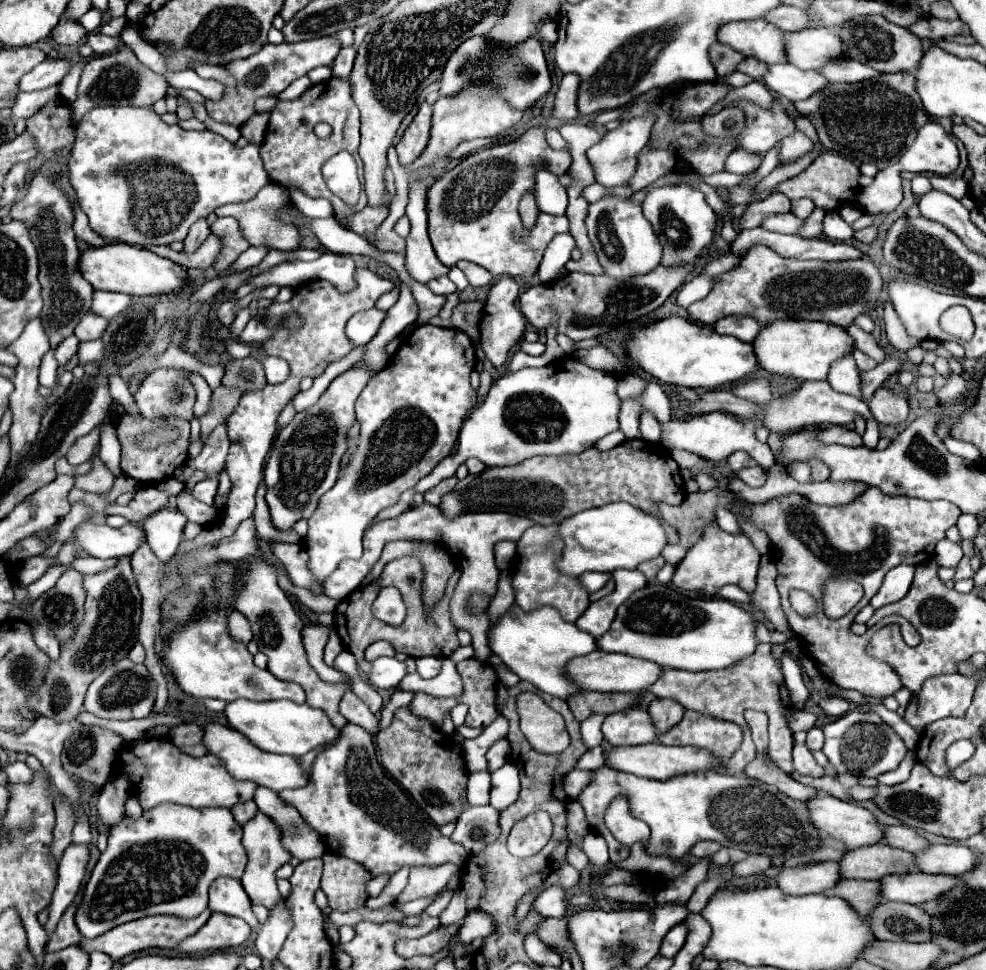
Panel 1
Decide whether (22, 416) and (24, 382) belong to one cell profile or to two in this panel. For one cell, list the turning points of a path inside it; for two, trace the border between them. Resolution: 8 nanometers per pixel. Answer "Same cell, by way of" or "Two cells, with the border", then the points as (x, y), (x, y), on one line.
Same cell, by way of (18, 399)

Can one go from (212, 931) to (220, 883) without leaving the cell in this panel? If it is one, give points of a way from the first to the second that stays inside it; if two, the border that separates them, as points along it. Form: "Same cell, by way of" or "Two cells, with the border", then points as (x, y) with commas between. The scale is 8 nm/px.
Two cells, with the border (212, 913), (242, 918), (249, 924), (252, 930)

